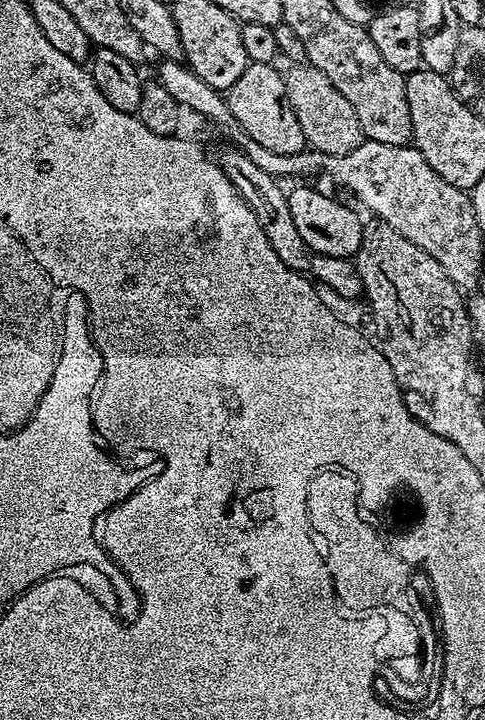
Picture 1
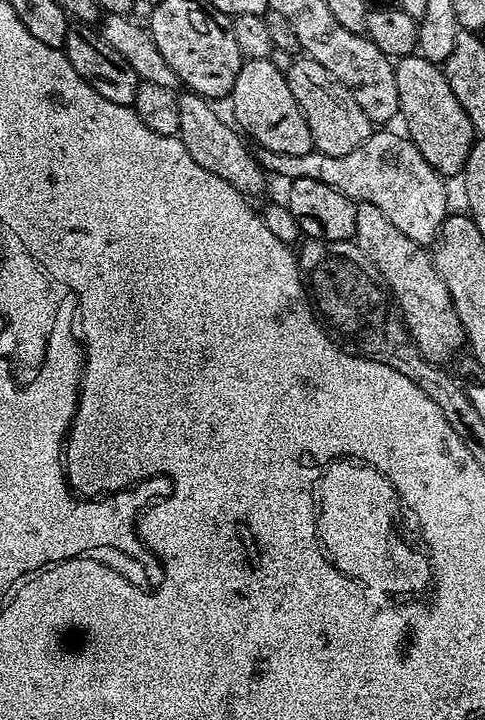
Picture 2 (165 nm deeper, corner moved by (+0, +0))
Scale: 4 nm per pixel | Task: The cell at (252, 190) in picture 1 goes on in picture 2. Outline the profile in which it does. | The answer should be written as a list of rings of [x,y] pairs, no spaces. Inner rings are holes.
[[[184,90],[179,93],[178,130],[182,146],[186,146],[190,158],[194,158],[194,162],[198,162],[202,170],[210,174],[218,174],[222,182],[233,184],[241,196],[253,198],[252,196],[262,195],[269,177],[264,167],[256,161],[255,151],[246,143],[245,137],[227,119],[224,121],[212,108],[215,108],[213,101],[199,96],[196,92]]]

